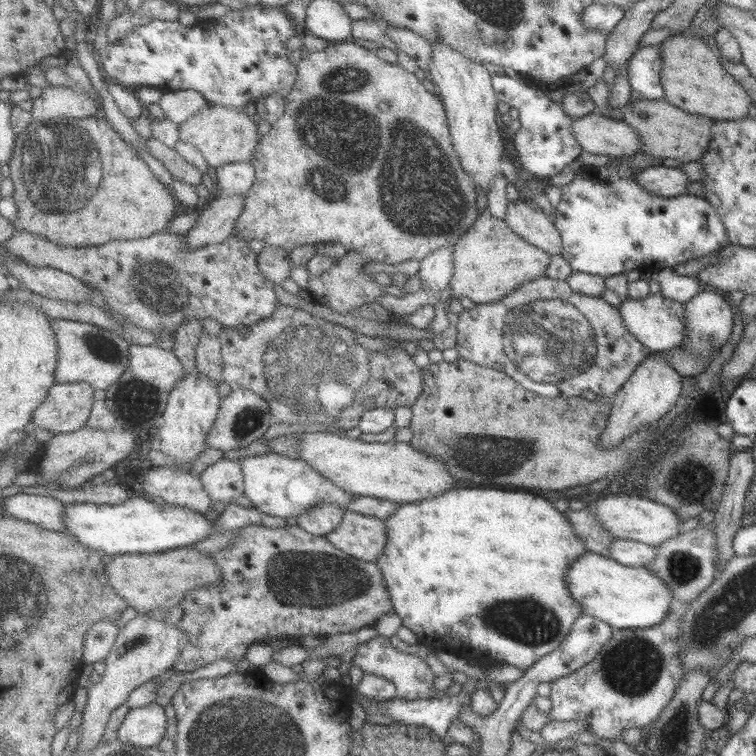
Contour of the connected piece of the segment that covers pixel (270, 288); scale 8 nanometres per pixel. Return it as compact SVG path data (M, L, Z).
M19 228L15 236L3 242L2 246L29 264L63 269L79 277L85 284L97 287L116 311L137 323L139 328L157 333L163 330L175 332L187 318L196 318L199 322L203 318L213 318L222 327L236 328L241 324L250 327L274 314L279 304L276 284L261 272L258 254L251 252L248 241L234 232L225 242L203 248L188 248L186 233L167 230L151 238L115 240L103 246L79 248L59 246L42 236L35 236L30 230Z

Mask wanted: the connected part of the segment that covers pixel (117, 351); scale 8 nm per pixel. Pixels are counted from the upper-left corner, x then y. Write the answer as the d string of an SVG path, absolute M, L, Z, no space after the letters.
M54 319L52 326L59 342L57 383L85 381L97 390L107 391L130 368L130 345L117 332L78 320Z

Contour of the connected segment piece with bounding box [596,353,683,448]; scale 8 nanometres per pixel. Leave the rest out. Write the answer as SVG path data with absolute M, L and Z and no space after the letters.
M651 353L612 397L607 424L601 431L596 445L599 448L614 448L624 438L635 434L640 428L663 418L675 406L675 402L680 397L682 380L683 378L677 372L660 359L659 354L657 356Z

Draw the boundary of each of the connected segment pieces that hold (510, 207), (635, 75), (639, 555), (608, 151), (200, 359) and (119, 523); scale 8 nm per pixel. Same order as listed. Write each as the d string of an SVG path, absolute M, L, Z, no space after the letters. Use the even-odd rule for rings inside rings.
M522 197L507 203L503 218L517 236L549 256L560 254L561 241L558 230L540 209L535 210Z
M656 46L641 47L631 55L626 68L629 86L639 98L659 100L663 96L660 83L660 56Z
M615 539L608 546L608 556L623 566L645 566L654 559L654 552L654 546L634 540Z
M596 111L580 117L570 117L571 135L581 147L581 151L589 154L604 154L609 157L633 156L638 151L639 135L625 124L620 117L612 114L598 114Z
M203 330L196 346L197 369L218 385L223 382L225 362L222 354L222 342L217 336L211 336Z
M146 495L144 498L131 498L117 506L74 502L66 505L64 521L66 532L83 546L111 555L157 554L174 548L190 547L214 532L214 522L209 522L205 513L162 503Z

